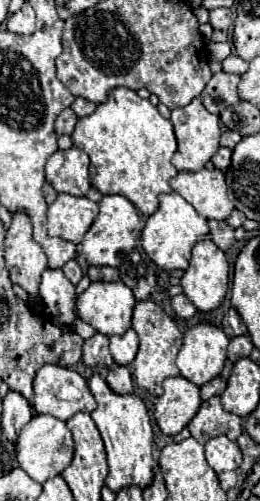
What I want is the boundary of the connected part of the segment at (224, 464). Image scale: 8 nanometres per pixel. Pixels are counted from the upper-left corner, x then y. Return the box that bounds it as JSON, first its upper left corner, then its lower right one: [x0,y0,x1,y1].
[204,436,242,474]

